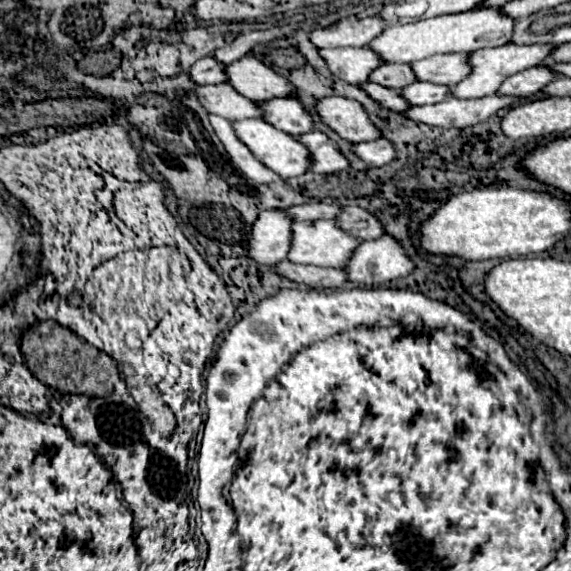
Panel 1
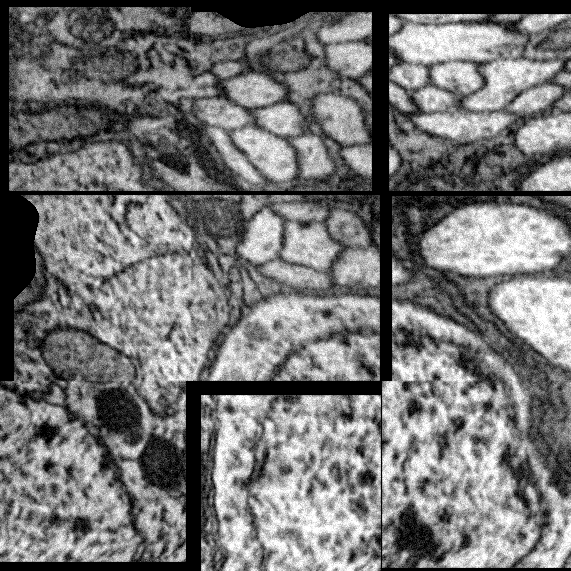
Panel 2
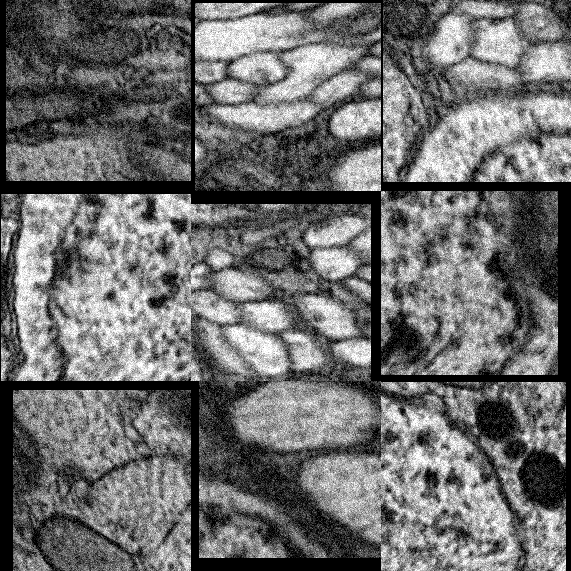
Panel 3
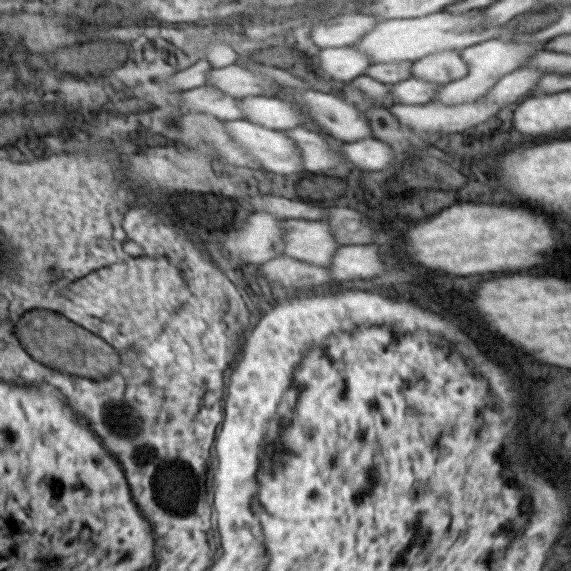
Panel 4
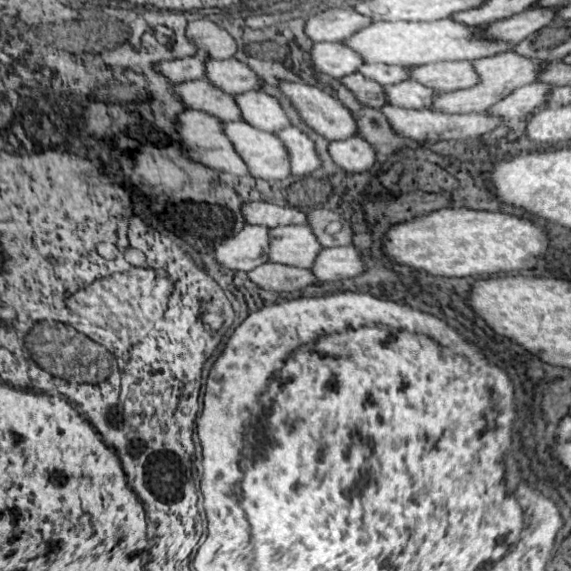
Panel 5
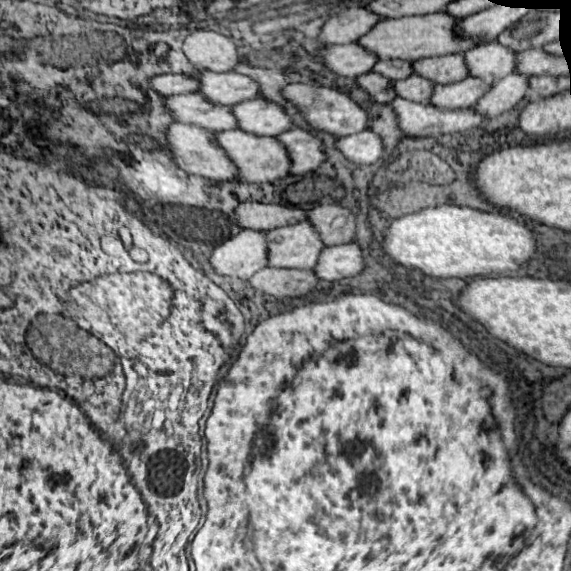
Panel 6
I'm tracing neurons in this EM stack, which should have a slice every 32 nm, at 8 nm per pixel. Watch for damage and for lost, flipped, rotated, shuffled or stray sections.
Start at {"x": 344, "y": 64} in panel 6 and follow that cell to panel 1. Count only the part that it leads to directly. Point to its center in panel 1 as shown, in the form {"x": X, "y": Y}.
{"x": 353, "y": 65}

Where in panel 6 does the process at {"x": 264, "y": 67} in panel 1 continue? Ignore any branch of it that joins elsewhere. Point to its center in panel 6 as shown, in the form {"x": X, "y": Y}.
{"x": 228, "y": 90}

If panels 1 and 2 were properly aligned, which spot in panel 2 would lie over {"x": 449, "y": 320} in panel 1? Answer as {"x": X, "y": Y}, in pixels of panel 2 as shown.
{"x": 457, "y": 332}

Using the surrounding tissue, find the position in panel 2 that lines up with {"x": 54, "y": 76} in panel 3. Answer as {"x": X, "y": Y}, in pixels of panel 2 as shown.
{"x": 52, "y": 94}

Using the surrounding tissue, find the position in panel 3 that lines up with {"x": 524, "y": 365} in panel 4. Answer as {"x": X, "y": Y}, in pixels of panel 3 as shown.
{"x": 346, "y": 546}

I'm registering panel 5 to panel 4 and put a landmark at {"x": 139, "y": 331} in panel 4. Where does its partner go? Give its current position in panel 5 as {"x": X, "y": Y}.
{"x": 133, "y": 336}

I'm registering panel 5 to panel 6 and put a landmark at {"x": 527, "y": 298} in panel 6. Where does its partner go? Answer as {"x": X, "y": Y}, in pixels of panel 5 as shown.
{"x": 530, "y": 298}

